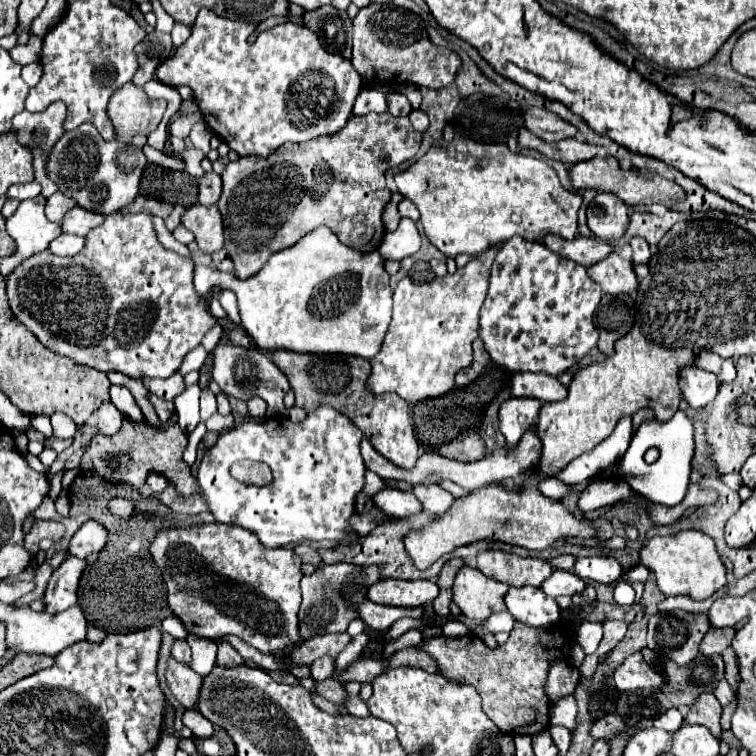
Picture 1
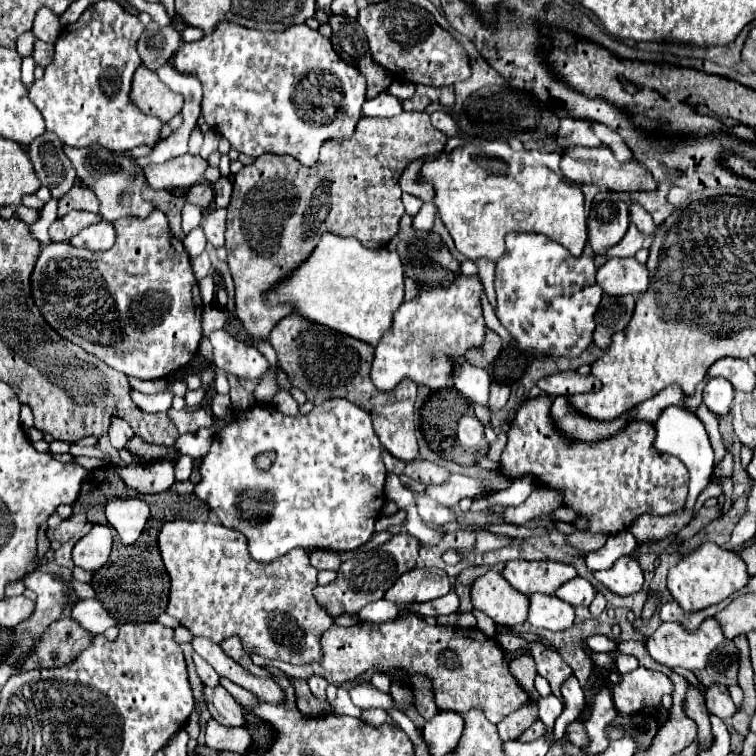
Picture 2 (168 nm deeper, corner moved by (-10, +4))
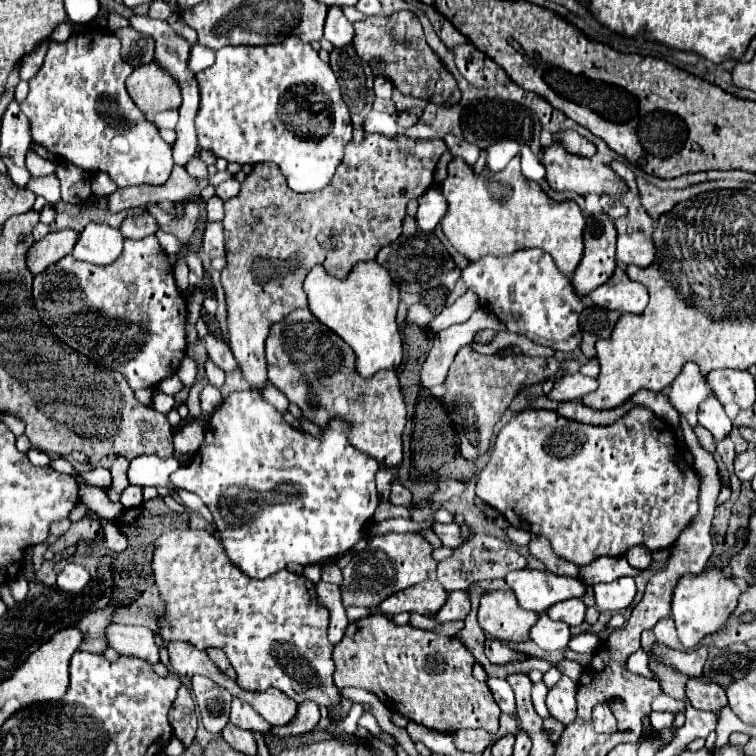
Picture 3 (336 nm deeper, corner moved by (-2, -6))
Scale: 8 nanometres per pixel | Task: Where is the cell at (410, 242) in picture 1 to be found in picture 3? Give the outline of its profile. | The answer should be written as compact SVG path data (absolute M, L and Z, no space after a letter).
M432 185L420 199L420 207L416 213L416 221L422 231L434 231L434 227L442 221L442 217L448 211L448 203L444 201L444 195L438 185Z

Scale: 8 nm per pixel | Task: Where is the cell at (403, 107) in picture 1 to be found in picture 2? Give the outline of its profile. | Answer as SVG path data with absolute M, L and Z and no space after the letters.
M414 95L414 97L406 99L402 105L404 105L404 111L422 111L428 105L428 99L420 97L420 95Z

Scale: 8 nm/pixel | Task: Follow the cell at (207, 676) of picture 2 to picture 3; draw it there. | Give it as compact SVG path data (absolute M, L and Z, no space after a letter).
M202 675L192 677L192 695L200 709L202 725L210 733L218 735L228 723L232 695L224 687L216 685L212 679Z

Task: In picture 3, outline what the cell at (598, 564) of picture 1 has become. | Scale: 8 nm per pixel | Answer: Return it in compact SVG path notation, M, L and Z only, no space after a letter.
M620 577L612 583L598 583L594 587L594 599L598 609L620 611L632 605L636 595L636 585L632 577Z

